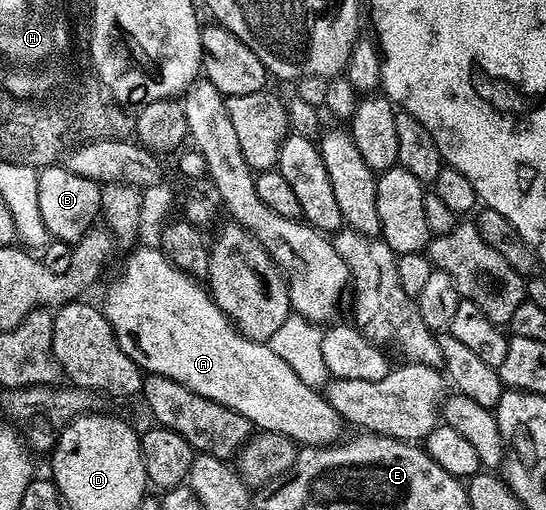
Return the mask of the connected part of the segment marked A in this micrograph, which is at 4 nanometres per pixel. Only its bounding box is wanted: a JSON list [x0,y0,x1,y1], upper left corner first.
[102,249,342,447]

